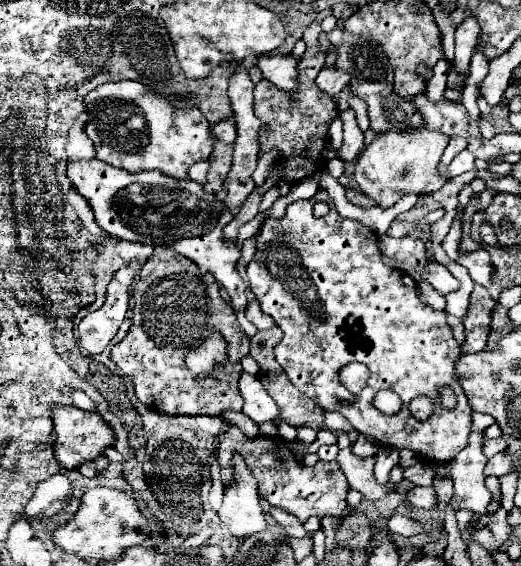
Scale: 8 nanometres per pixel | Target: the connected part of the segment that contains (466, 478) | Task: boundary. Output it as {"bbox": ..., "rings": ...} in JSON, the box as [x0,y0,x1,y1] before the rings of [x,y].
{"bbox":[452,412,494,516],"rings":[[[472,412],[472,434],[468,440],[468,446],[454,458],[452,462],[452,478],[454,478],[454,496],[452,496],[452,508],[472,508],[480,516],[488,512],[488,504],[492,500],[490,490],[484,484],[484,466],[488,458],[482,454],[482,432],[490,424],[494,424],[494,418],[488,414]]]}

